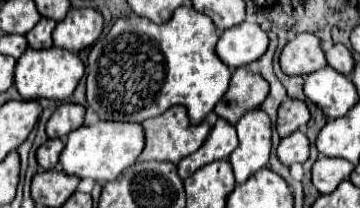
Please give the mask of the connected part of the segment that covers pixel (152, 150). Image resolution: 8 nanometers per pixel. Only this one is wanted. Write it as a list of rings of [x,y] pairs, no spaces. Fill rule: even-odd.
[[[182,106],[168,108],[164,114],[144,120],[142,128],[144,128],[146,146],[138,160],[158,160],[158,162],[172,162],[172,164],[178,164],[182,158],[196,152],[196,148],[200,148],[206,136],[210,134],[210,124],[206,120],[202,124],[190,124],[186,108]]]

